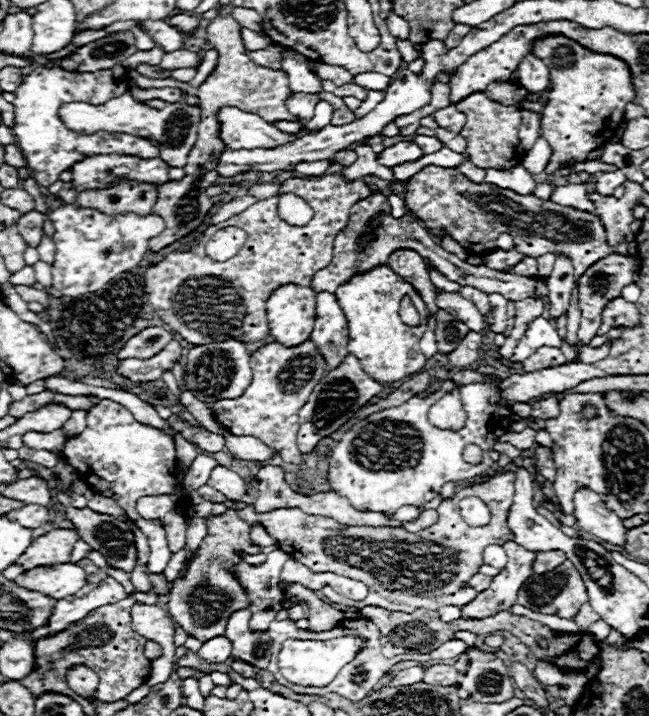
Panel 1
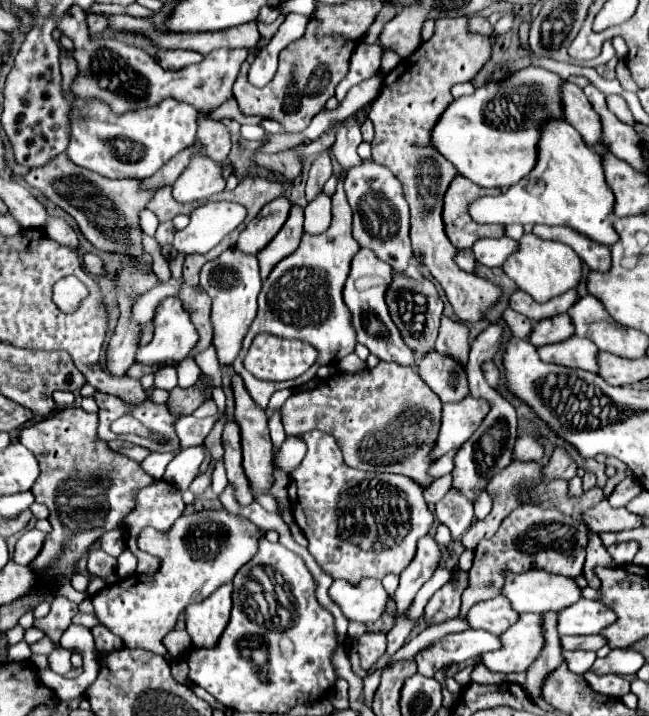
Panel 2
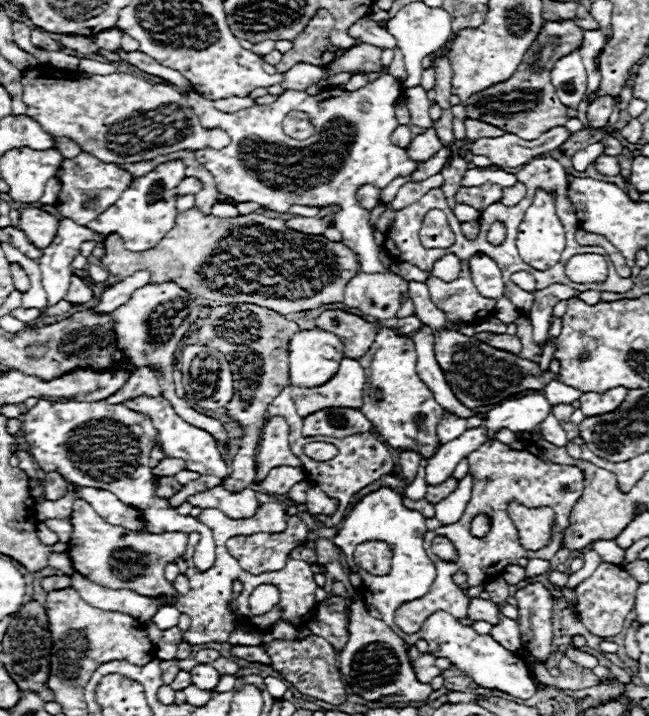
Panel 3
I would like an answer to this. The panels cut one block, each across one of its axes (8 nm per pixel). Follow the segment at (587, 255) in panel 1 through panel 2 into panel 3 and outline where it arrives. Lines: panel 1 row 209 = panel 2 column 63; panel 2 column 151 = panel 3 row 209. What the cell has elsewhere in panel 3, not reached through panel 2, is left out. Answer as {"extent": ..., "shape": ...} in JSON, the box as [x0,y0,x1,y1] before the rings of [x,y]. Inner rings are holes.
{"extent":[456,184,502,212],"shape":[[[482,184],[482,186],[474,186],[474,188],[460,188],[456,192],[456,202],[458,204],[468,204],[472,208],[476,208],[478,212],[486,210],[490,204],[500,202],[502,200],[502,188],[498,184]]]}

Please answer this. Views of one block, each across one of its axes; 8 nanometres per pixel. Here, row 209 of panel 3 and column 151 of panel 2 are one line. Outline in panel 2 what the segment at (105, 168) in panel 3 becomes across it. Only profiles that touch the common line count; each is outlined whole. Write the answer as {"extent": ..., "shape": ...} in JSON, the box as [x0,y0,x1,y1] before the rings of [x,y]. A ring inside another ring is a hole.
{"extent":[58,6,248,112],"shape":[[[80,6],[70,8],[70,12],[66,12],[66,16],[62,16],[62,20],[58,20],[58,30],[74,42],[72,56],[74,56],[74,60],[78,60],[78,80],[74,80],[74,96],[86,96],[86,100],[102,100],[102,102],[110,104],[110,108],[114,108],[114,112],[130,112],[130,110],[138,110],[138,108],[150,108],[166,98],[174,98],[178,102],[192,104],[198,110],[210,112],[232,96],[232,84],[238,76],[242,62],[248,58],[248,50],[244,50],[244,48],[220,48],[220,50],[210,52],[200,64],[192,64],[178,72],[164,70],[162,66],[158,66],[158,62],[150,54],[146,54],[140,48],[118,42],[114,38],[90,36],[88,24],[86,24],[86,12]]]}

